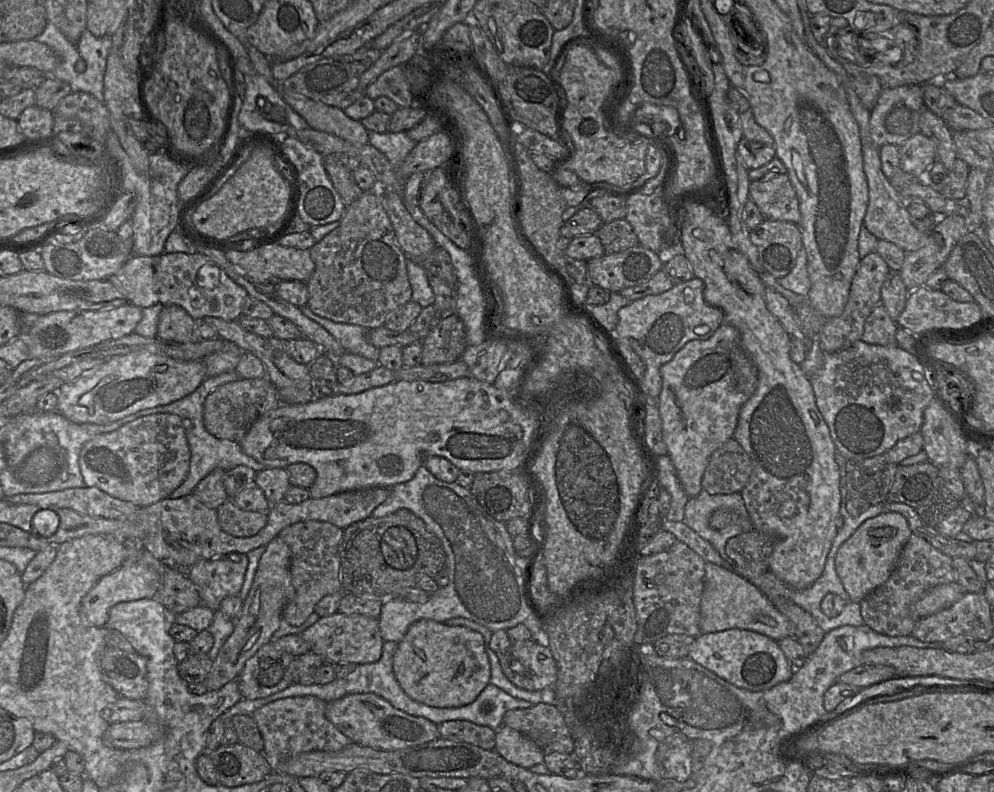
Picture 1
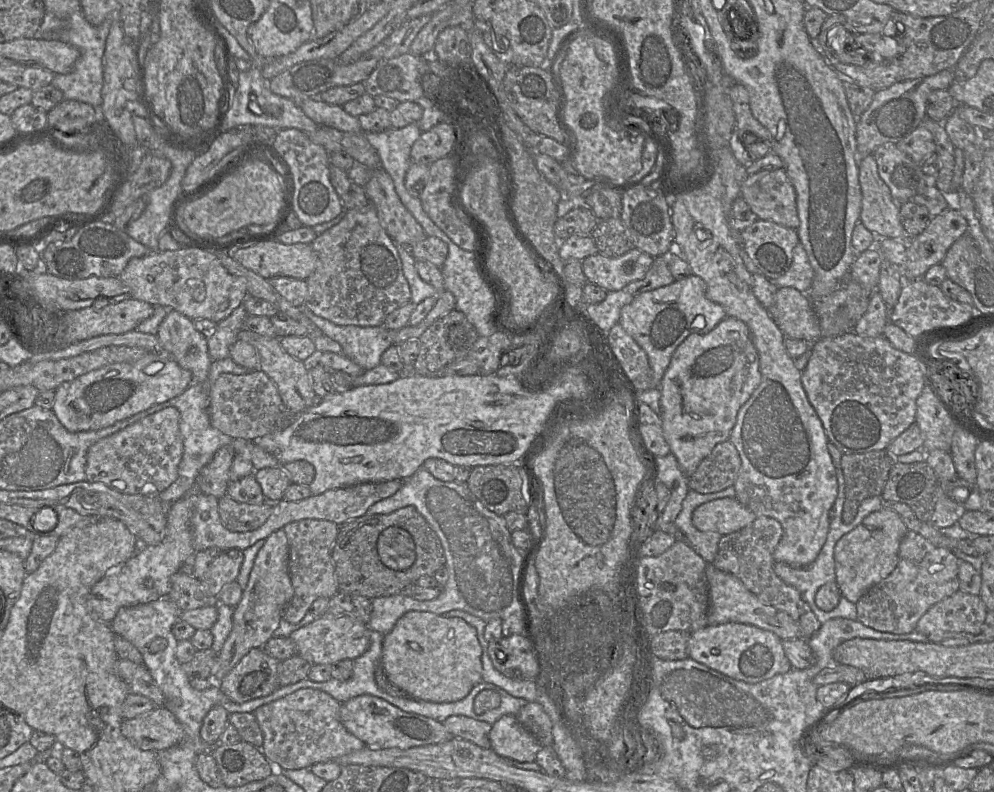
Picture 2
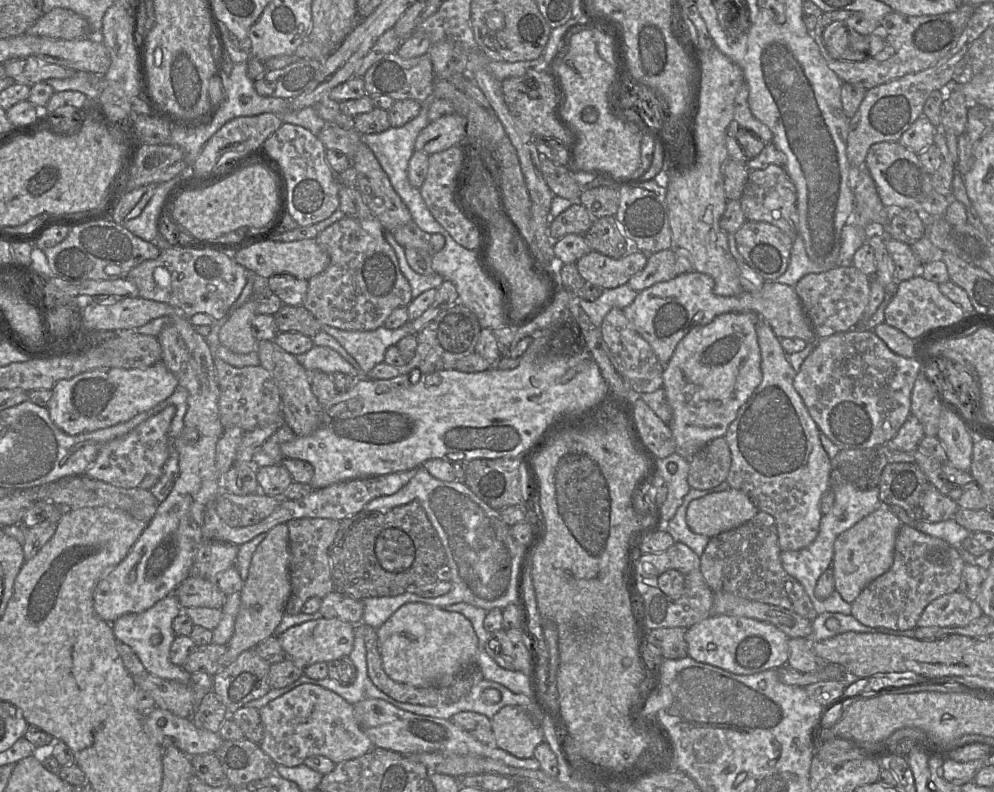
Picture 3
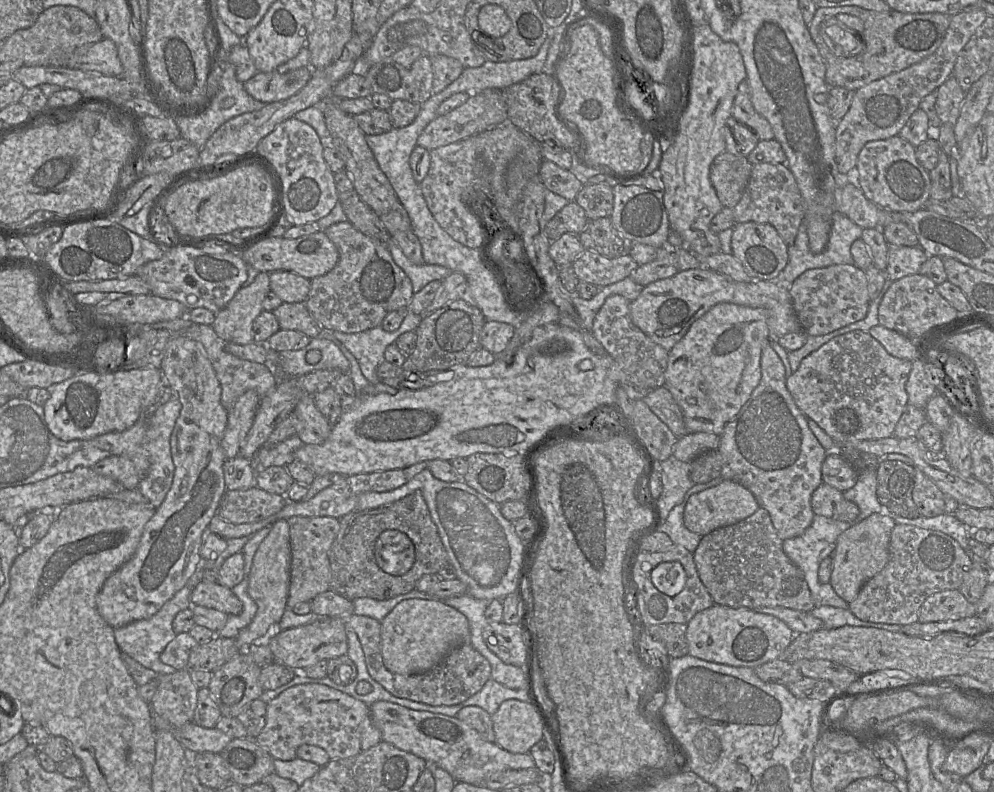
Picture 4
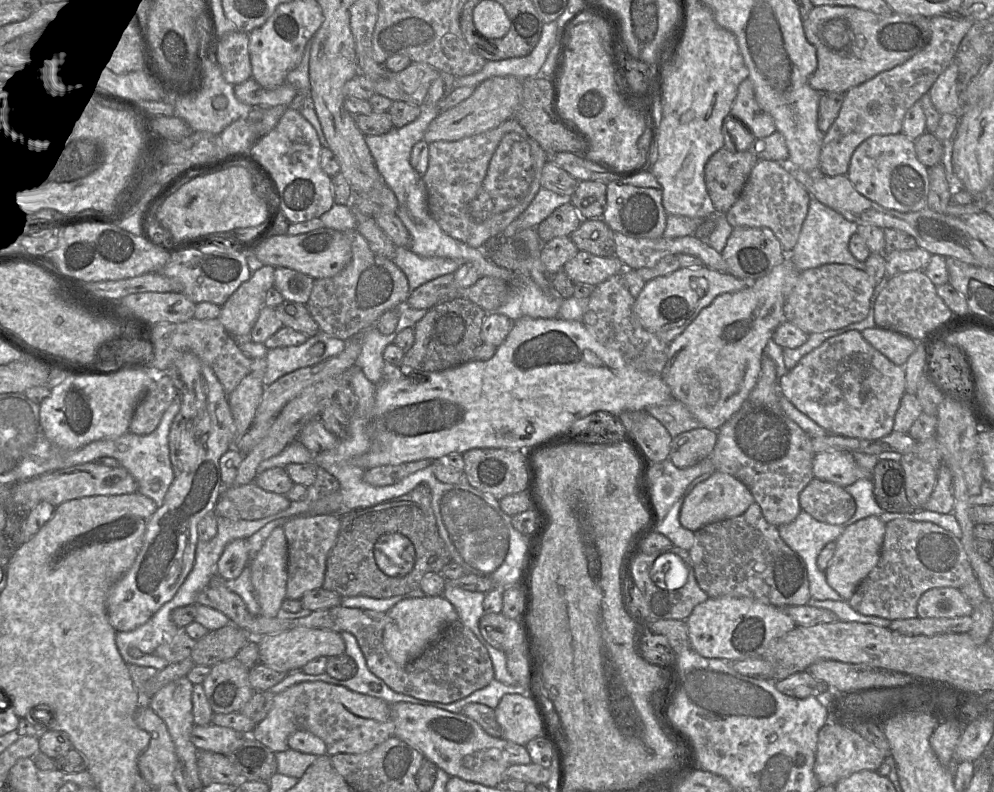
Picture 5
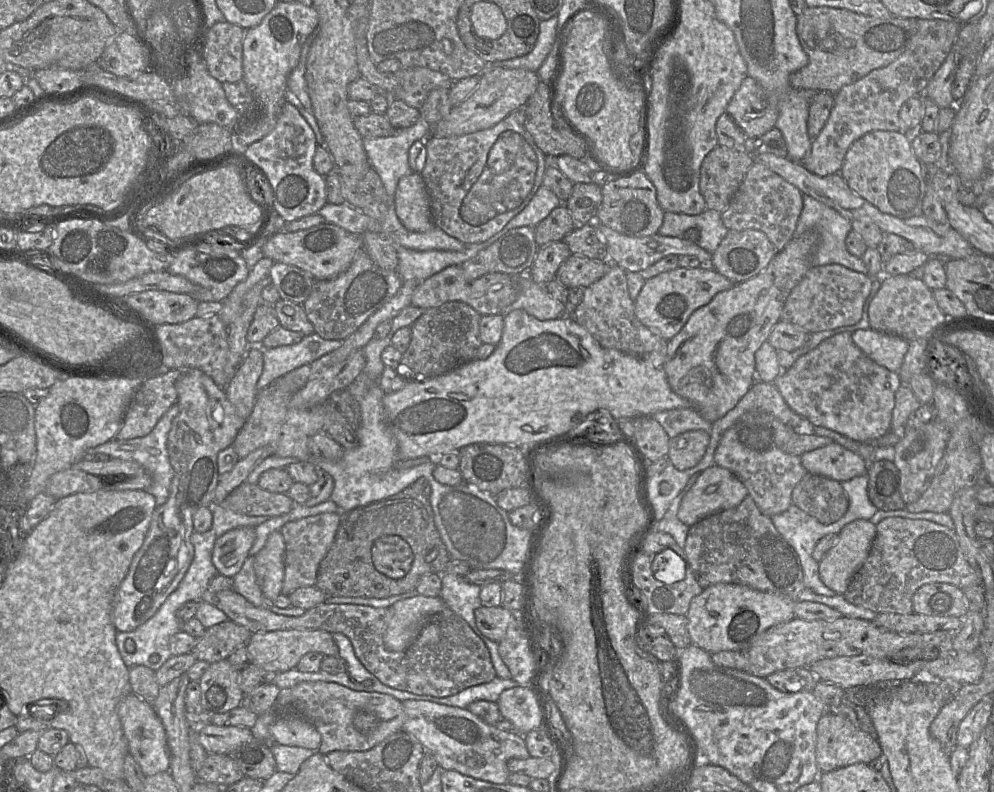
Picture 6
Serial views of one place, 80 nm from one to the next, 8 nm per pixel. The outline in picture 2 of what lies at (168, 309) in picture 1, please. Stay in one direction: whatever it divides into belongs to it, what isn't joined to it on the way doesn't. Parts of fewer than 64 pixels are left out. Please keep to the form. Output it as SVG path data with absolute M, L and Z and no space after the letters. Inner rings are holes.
M172 310L159 325L157 338L179 366L192 373L193 382L207 382L212 363L207 338L194 328L193 322Z

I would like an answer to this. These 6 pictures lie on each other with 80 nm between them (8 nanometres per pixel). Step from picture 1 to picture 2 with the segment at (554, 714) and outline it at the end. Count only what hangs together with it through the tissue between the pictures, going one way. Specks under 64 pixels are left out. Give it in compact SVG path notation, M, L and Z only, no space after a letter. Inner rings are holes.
M529 702L514 716L542 746L552 746L553 723L541 704Z

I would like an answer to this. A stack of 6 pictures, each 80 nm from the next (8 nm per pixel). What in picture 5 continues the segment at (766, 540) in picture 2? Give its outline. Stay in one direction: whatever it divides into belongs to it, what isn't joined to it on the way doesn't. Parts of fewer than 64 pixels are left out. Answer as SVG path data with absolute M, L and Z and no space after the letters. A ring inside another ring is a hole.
M756 502L742 515L708 524L694 534L694 543L688 552L696 580L709 598L749 598L776 607L807 605L812 598L804 561L782 540L778 528L766 521Z

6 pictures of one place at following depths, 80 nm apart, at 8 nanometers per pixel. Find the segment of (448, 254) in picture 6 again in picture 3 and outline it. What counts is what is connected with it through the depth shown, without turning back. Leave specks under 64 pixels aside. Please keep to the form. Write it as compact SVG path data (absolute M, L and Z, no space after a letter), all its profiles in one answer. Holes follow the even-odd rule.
M385 231L384 238L395 251L399 268L410 284L412 299L418 297L426 290L437 289L443 283L444 279L437 273L429 275L416 273L407 262L404 247L395 240L390 231Z

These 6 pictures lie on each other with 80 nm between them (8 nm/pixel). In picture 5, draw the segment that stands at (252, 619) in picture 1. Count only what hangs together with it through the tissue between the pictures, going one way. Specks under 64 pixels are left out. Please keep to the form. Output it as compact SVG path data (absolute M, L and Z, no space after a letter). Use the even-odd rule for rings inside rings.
M282 526L275 528L250 562L251 582L261 615L274 618L286 599L288 546Z

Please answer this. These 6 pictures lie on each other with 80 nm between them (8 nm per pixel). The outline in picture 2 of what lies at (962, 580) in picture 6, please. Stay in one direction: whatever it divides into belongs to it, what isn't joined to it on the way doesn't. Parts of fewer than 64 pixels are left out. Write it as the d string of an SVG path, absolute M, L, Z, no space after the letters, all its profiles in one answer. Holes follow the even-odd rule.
M908 530L900 543L895 569L855 603L857 620L881 632L906 634L914 631L919 619L931 606L959 591L958 560L950 550L937 547L920 534Z

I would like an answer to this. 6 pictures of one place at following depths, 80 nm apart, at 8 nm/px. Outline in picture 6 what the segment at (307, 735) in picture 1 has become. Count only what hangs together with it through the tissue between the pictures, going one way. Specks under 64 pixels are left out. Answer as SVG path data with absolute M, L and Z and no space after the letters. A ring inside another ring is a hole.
M320 681L302 682L295 686L280 690L279 695L277 696L273 707L258 717L255 725L251 728L251 732L252 732L255 740L258 742L261 742L261 743L265 743L267 745L277 744L277 743L273 742L273 739L272 739L272 736L270 733L271 726L275 723L276 720L278 720L282 716L296 715L296 714L301 715L302 717L304 717L305 719L310 721L315 726L315 728L318 730L318 732L320 733L321 738L322 738L318 751L325 756L332 751L358 752L358 751L370 750L373 747L375 747L376 745L378 745L379 743L381 743L382 741L384 741L387 737L393 735L394 733L396 733L398 731L401 731L403 729L403 725L405 722L405 711L404 711L403 702L399 701L398 699L394 698L393 696L391 696L389 694L384 694L384 693L380 693L380 692L369 692L369 691L356 691L356 690L352 690L350 688L347 688L347 687L345 687L341 684L335 683L335 682L320 682Z

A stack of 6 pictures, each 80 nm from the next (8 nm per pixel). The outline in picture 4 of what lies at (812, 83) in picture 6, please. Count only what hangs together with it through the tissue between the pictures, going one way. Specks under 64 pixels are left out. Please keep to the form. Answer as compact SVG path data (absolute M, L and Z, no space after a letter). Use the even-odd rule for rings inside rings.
M860 6L818 7L808 29L812 40L826 66L825 81L830 87L841 86L857 90L872 81L889 74L899 72L934 53L943 41L950 23L951 15L942 13L906 13L890 10L877 12ZM838 14L849 14L860 18L864 31L858 37L857 46L861 51L855 55L847 54L851 42L842 47L843 55L835 55L821 36L823 22L835 18Z

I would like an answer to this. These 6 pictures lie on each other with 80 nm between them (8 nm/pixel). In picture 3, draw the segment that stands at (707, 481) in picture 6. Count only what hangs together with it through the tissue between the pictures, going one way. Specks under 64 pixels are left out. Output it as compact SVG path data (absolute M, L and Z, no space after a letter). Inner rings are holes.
M729 488L692 500L686 522L692 532L712 538L748 522L758 511L745 493Z

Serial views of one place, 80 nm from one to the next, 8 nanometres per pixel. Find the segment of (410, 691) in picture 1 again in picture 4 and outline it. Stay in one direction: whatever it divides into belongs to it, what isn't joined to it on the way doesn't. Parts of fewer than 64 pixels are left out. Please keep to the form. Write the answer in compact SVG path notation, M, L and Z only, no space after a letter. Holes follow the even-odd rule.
M407 599L398 603L381 621L381 652L385 667L396 674L425 673L454 647L470 643L467 618L441 599Z

